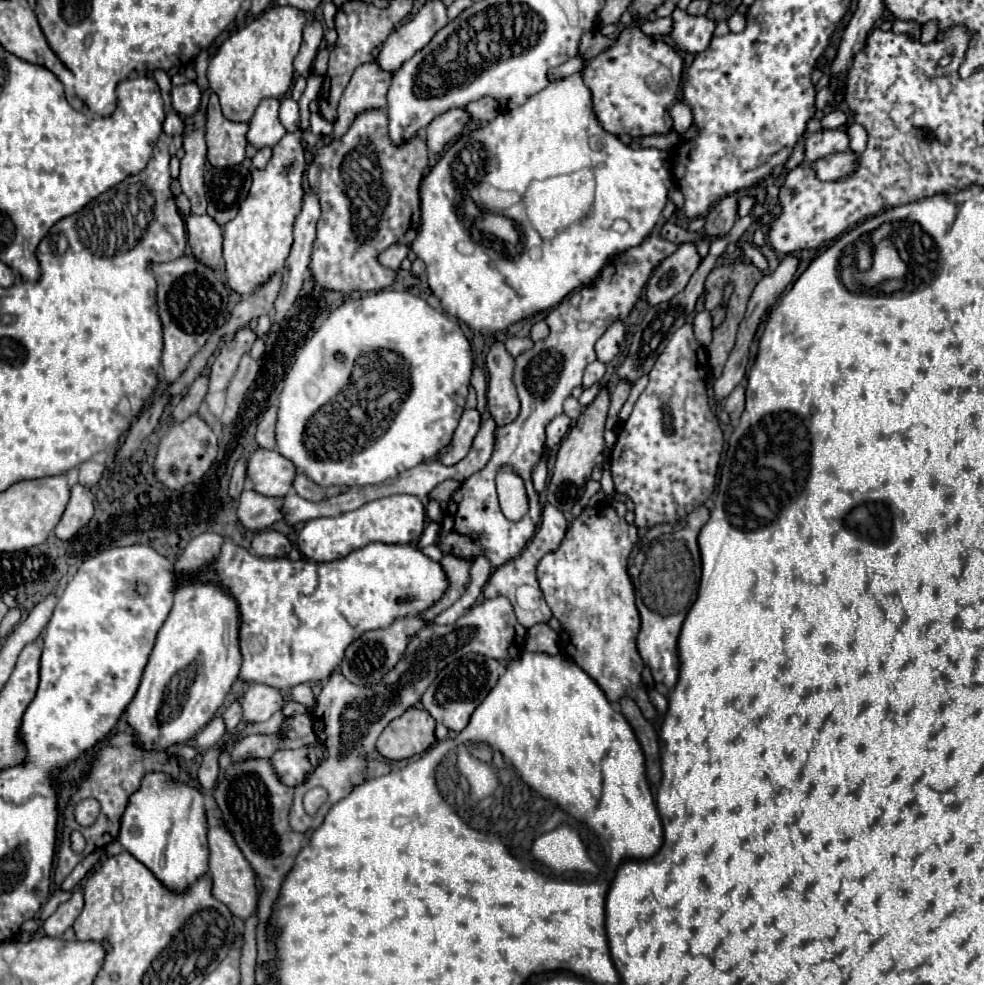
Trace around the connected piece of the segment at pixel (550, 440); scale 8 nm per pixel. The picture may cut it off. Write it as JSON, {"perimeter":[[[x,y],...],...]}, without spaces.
{"perimeter":[[[564,413],[558,415],[556,419],[552,419],[546,427],[546,447],[558,449],[560,441],[566,437],[568,429],[570,429],[570,419]]]}

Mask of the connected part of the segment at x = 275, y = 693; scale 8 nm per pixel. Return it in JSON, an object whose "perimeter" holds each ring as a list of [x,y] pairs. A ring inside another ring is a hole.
{"perimeter":[[[250,685],[236,701],[242,707],[242,721],[246,723],[268,721],[284,705],[282,691],[266,685]]]}

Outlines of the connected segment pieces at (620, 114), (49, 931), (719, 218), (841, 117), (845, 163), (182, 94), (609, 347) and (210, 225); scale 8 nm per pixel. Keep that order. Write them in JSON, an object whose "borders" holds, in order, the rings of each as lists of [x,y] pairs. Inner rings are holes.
{"borders":[[[[628,27],[610,49],[584,67],[582,77],[592,93],[594,113],[608,133],[644,137],[672,131],[668,107],[678,99],[682,57],[662,39],[652,39],[638,27]]],[[[76,889],[76,891],[72,893],[72,897],[70,897],[66,903],[62,903],[62,905],[44,921],[44,925],[42,925],[44,933],[46,933],[48,937],[60,937],[68,927],[72,927],[72,923],[76,921],[76,917],[78,917],[80,911],[82,911],[82,905],[84,905],[82,891]]],[[[734,195],[718,201],[718,205],[714,205],[706,215],[704,235],[710,239],[728,235],[728,231],[732,229],[734,221],[736,221],[736,207],[738,207],[738,201]]],[[[836,109],[836,111],[828,113],[828,115],[824,115],[824,119],[822,119],[824,129],[836,129],[836,127],[840,127],[842,123],[846,123],[846,115],[844,115],[842,109]]],[[[848,149],[842,153],[832,153],[828,157],[816,159],[808,165],[820,181],[840,181],[858,169],[858,155]]],[[[194,81],[172,89],[172,107],[174,107],[182,117],[192,115],[192,113],[198,109],[200,99],[202,99],[202,91],[200,91],[200,87],[198,87]]],[[[616,319],[606,329],[606,333],[598,339],[598,343],[596,343],[596,355],[598,355],[598,359],[602,363],[612,361],[618,355],[622,341],[624,341],[624,323],[620,319]]],[[[190,215],[186,229],[192,255],[218,273],[222,261],[222,227],[208,215]]]]}

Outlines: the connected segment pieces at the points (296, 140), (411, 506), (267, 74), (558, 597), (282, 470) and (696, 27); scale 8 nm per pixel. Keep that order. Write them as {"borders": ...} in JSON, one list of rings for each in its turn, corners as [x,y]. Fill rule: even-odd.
{"borders":[[[[314,73],[308,75],[308,85],[298,101],[302,123],[300,129],[282,137],[282,141],[272,149],[272,159],[266,169],[252,171],[252,187],[246,201],[240,205],[238,215],[223,226],[223,258],[228,285],[240,293],[250,295],[258,285],[266,283],[278,269],[284,267],[284,261],[292,247],[292,225],[302,205],[302,175],[306,169],[306,157],[302,147],[302,135],[308,131],[308,103],[318,97],[322,79]]],[[[390,495],[384,499],[370,501],[354,511],[342,513],[338,517],[320,517],[308,521],[300,535],[298,535],[298,547],[300,547],[300,537],[302,537],[302,553],[316,561],[334,561],[340,557],[346,557],[350,551],[360,549],[368,543],[388,543],[388,545],[406,545],[406,543],[416,543],[422,535],[426,521],[424,505],[418,497],[414,495]]],[[[270,7],[256,21],[230,35],[218,47],[218,53],[208,65],[206,77],[212,91],[220,97],[226,119],[248,123],[262,99],[280,99],[290,91],[294,79],[292,61],[300,49],[304,25],[306,17],[300,9]]],[[[598,503],[594,507],[586,507],[580,517],[568,527],[566,537],[558,551],[548,553],[538,565],[538,581],[544,593],[548,607],[554,617],[562,621],[564,631],[568,631],[572,645],[562,643],[562,651],[574,659],[606,693],[608,701],[616,703],[622,697],[630,697],[640,707],[642,715],[652,721],[656,717],[656,707],[648,701],[648,693],[642,687],[642,669],[644,663],[636,651],[636,635],[640,631],[640,615],[634,605],[634,587],[630,575],[626,571],[626,561],[632,547],[638,541],[638,533],[634,525],[628,525],[608,503]]],[[[258,449],[246,467],[254,491],[266,497],[284,497],[292,489],[296,467],[278,451]]],[[[676,9],[672,13],[672,19],[674,19],[672,39],[678,45],[678,49],[698,55],[708,47],[716,27],[714,21],[710,21],[708,17],[692,17],[682,9]]]]}

